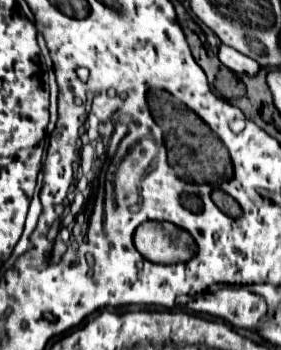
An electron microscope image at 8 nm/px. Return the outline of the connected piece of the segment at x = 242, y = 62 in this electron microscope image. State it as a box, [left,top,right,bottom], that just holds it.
[219,45,261,77]

